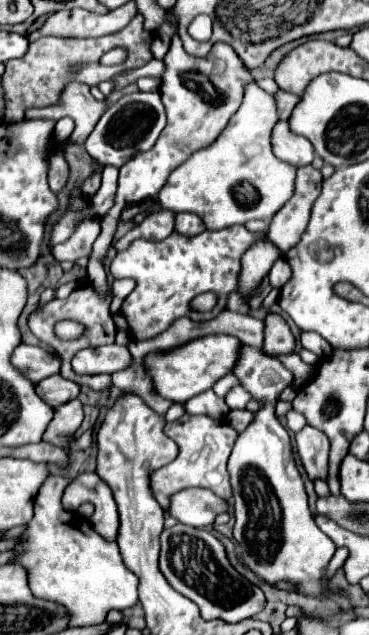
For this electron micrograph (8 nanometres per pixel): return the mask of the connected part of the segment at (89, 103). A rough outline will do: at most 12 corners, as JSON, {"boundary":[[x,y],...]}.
{"boundary":[[71,82],[61,104],[27,110],[25,118],[73,118],[73,142],[85,144],[107,102]]}

